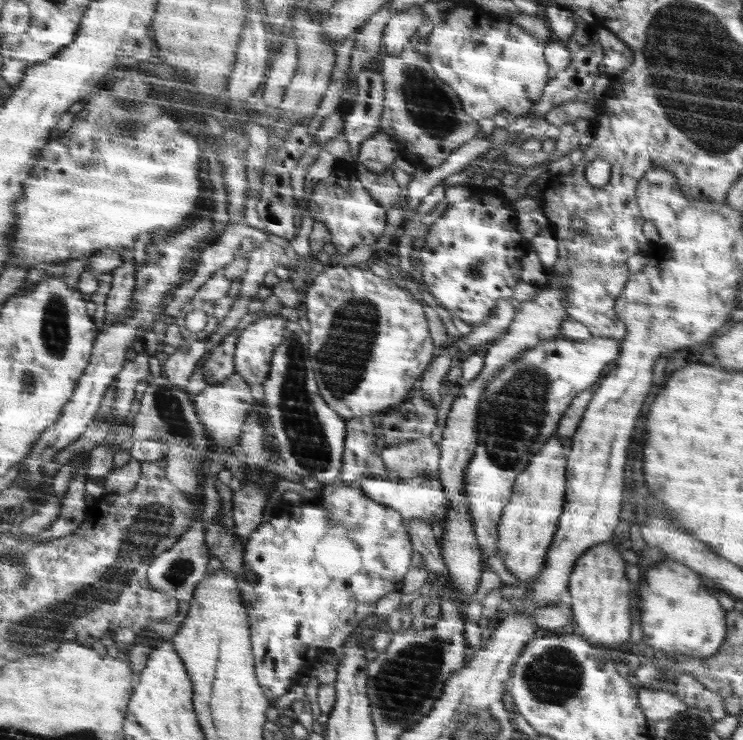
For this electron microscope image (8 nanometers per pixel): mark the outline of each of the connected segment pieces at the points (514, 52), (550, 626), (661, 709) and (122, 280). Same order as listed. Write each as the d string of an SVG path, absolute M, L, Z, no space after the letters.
M457 3L446 11L444 22L438 22L428 34L424 35L427 53L424 55L434 67L435 73L444 82L450 83L470 118L491 118L494 114L506 110L514 116L523 116L537 105L543 97L543 90L548 84L548 65L545 57L544 39L539 39L522 30L511 19L503 21L501 16L486 12L479 6L462 7Z
M567 592L555 603L536 607L531 612L531 617L544 632L573 630L575 624L571 611L571 598Z
M642 686L640 689L640 706L643 706L644 714L647 714L648 721L658 723L678 716L685 712L687 705L674 693L664 688L653 686Z
M133 249L121 250L122 264L111 273L111 289L103 304L105 319L103 324L98 324L98 332L104 327L114 324L116 316L122 313L132 302L131 298L135 289L135 267Z

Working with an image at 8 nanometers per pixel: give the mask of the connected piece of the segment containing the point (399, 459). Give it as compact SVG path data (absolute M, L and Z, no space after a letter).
M430 437L410 440L404 444L394 444L390 448L385 448L381 453L382 462L386 470L402 480L422 477L426 475L432 477L439 472L440 445L436 445Z

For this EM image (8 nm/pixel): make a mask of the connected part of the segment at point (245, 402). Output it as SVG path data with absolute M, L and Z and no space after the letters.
M234 372L224 382L209 386L200 394L193 396L192 401L210 440L218 446L237 447L245 418L251 408L256 406L249 384Z

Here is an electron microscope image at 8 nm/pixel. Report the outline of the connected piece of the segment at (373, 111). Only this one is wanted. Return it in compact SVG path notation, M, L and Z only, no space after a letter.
M364 70L356 76L358 96L344 123L346 140L350 145L349 152L355 160L360 143L381 128L382 101L384 101L384 85L380 73Z

